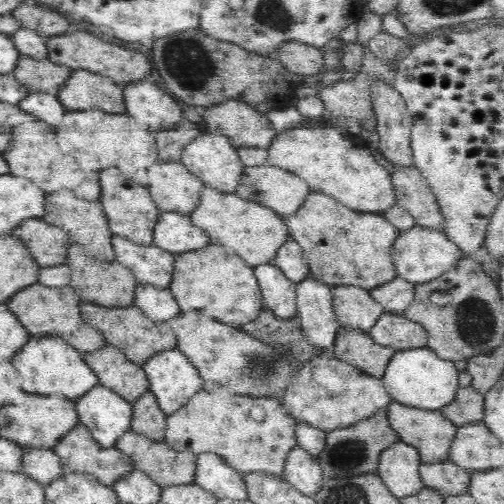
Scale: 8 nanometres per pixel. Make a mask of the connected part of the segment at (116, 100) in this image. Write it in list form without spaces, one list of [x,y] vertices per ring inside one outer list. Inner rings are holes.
[[[78,69],[68,77],[67,82],[57,92],[56,96],[68,110],[92,110],[100,108],[110,114],[124,112],[124,100],[122,100],[124,85],[114,83],[111,78],[90,72],[89,70]]]

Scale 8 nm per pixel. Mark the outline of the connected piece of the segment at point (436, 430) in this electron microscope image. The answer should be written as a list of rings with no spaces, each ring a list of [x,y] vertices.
[[[393,401],[387,406],[387,419],[392,430],[400,437],[400,441],[418,449],[421,464],[434,464],[448,460],[450,445],[459,428],[443,415],[441,409],[426,410]]]

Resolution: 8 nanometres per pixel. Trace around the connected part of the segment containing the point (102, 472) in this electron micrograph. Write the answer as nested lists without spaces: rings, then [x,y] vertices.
[[[81,423],[68,431],[68,434],[53,448],[53,452],[60,458],[65,473],[88,473],[104,485],[112,486],[119,478],[132,472],[135,468],[131,457],[120,452],[116,447],[102,447],[92,437],[88,428]]]

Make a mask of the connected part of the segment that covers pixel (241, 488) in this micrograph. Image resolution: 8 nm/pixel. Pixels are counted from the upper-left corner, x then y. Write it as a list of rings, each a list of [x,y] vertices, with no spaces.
[[[203,453],[198,455],[193,482],[218,499],[248,499],[244,473],[232,468],[219,455]]]

